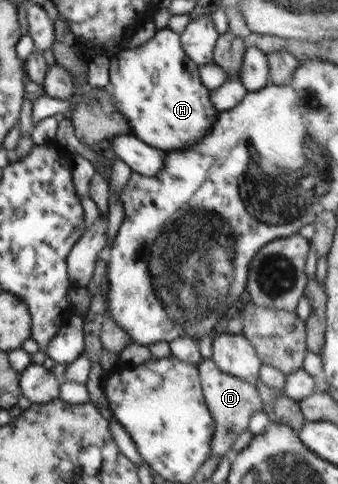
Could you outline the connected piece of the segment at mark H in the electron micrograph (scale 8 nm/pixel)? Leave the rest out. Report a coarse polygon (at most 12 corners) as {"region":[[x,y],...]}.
{"region":[[157,29],[110,60],[132,135],[196,145],[220,114],[180,34]]}

